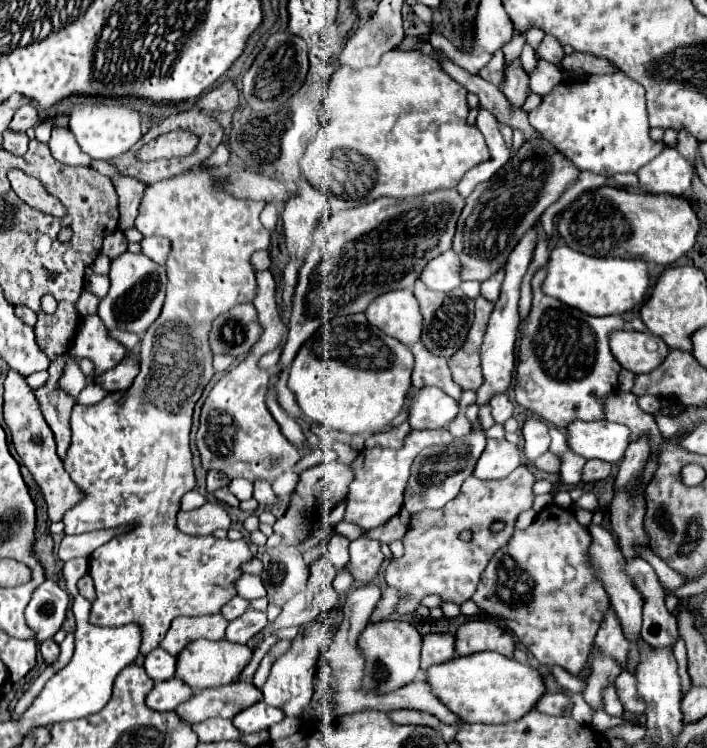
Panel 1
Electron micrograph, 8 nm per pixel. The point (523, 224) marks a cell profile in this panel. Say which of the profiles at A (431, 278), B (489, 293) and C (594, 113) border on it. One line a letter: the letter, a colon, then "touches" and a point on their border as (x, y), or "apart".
A: touches (460, 263)
B: touches (493, 274)
C: touches (560, 151)

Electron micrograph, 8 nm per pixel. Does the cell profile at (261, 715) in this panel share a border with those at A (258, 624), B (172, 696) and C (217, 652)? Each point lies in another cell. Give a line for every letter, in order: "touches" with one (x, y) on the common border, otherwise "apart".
A: apart
B: apart
C: apart

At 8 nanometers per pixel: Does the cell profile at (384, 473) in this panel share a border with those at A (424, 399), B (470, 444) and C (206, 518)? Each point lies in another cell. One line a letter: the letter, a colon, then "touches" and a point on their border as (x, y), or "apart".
A: touches (429, 429)
B: touches (414, 461)
C: apart

